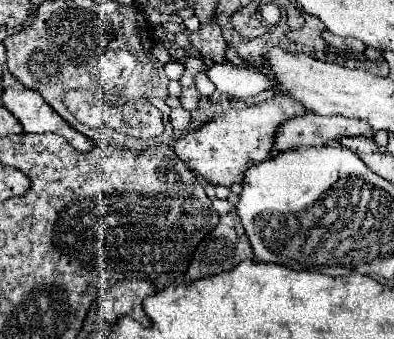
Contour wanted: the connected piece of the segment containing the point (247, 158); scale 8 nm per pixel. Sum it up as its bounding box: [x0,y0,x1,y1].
[173,94,301,186]

